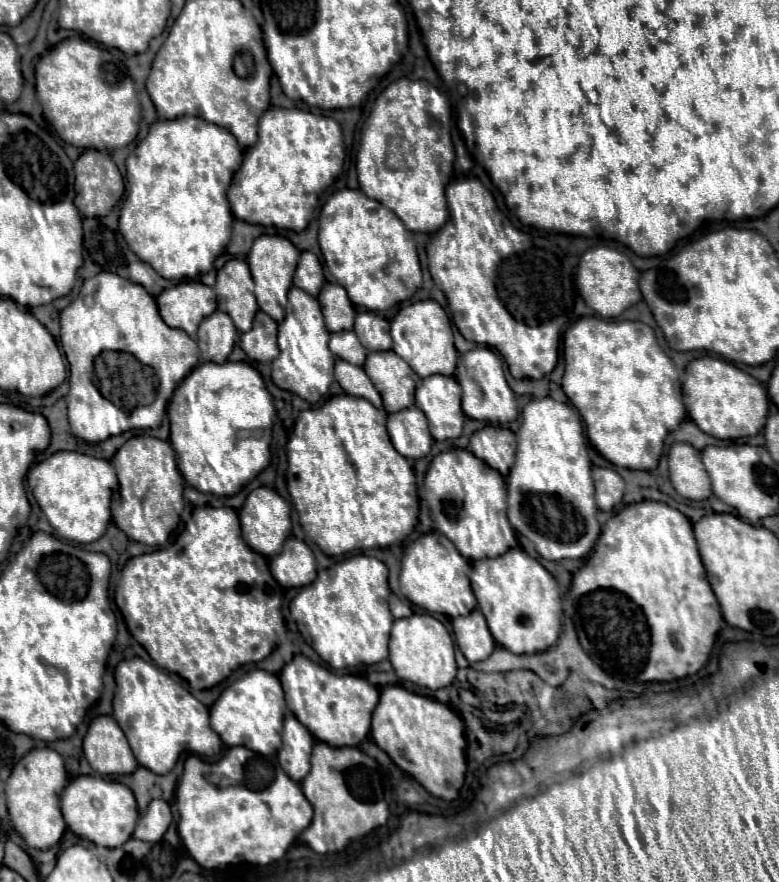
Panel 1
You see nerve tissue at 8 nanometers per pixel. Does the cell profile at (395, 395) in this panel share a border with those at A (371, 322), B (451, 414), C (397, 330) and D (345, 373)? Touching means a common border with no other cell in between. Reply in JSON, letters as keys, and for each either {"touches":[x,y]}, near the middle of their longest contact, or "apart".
{"A":{"touches":[379,351]},"B":{"touches":[415,392]},"C":{"touches":[404,361]},"D":{"touches":[375,387]}}

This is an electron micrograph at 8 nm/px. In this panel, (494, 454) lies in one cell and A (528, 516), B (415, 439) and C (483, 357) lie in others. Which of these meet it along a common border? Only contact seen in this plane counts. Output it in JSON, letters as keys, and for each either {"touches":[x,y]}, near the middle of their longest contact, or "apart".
{"A":{"touches":[515,453]},"B":"apart","C":{"touches":[497,424]}}

